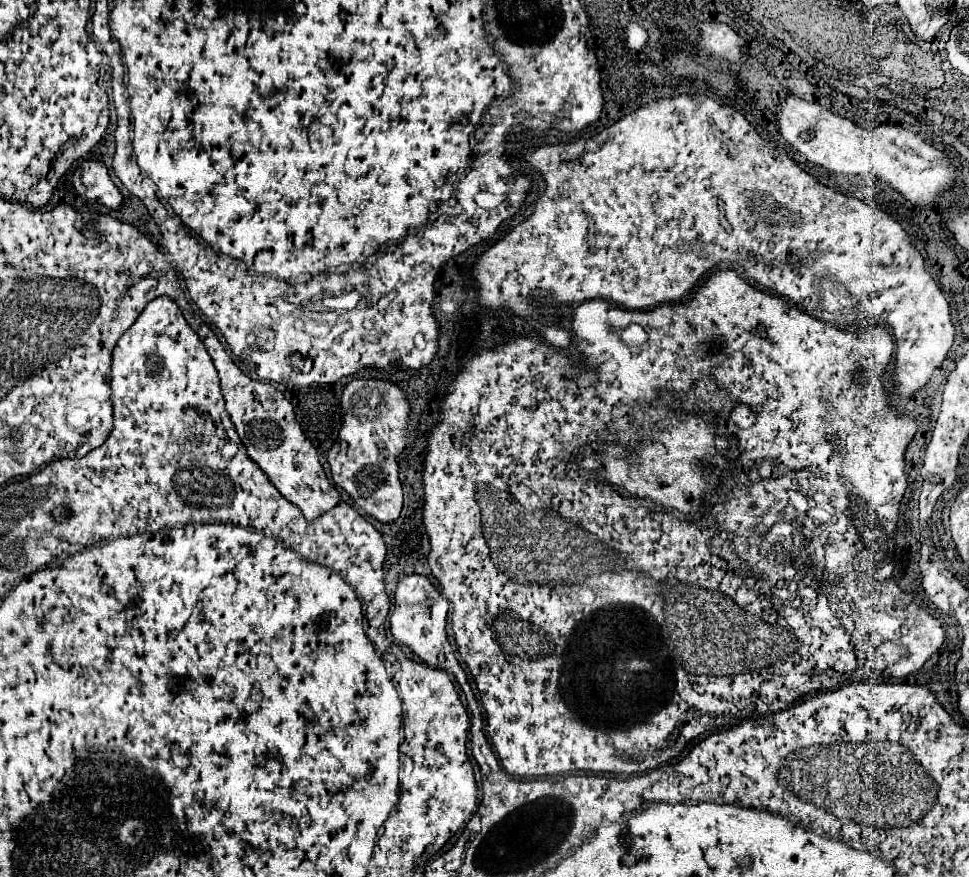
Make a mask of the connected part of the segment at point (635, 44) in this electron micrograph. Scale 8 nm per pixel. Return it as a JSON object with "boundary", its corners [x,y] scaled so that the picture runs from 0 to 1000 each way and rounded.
{"boundary":[[[650,24],[644,31],[644,49],[652,60],[660,60],[667,54],[667,47],[669,47],[669,38],[660,26]]]}

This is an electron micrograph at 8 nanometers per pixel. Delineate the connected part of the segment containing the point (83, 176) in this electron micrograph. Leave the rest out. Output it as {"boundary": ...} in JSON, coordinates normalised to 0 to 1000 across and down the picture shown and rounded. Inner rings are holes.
{"boundary":[[[85,184],[74,200],[74,211],[89,229],[101,229],[114,238],[122,238],[126,231],[126,222],[105,184]]]}

